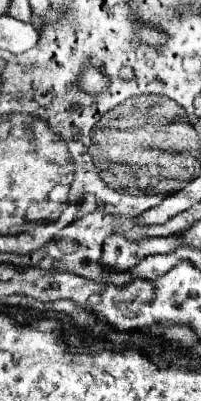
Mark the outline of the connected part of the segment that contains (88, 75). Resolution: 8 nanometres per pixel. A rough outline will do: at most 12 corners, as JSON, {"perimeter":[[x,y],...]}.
{"perimeter":[[86,66],[78,86],[102,94],[110,80],[96,66]]}

